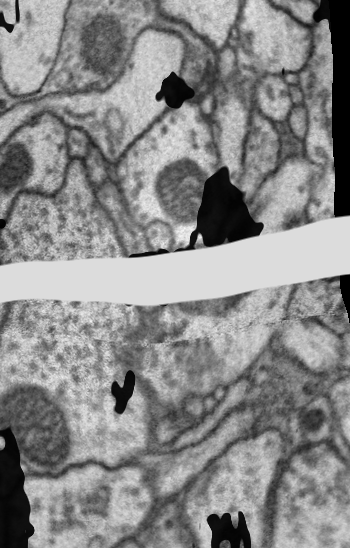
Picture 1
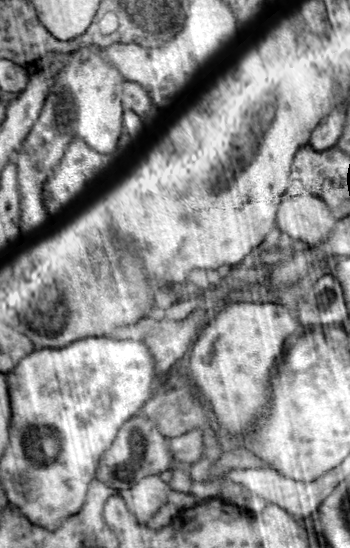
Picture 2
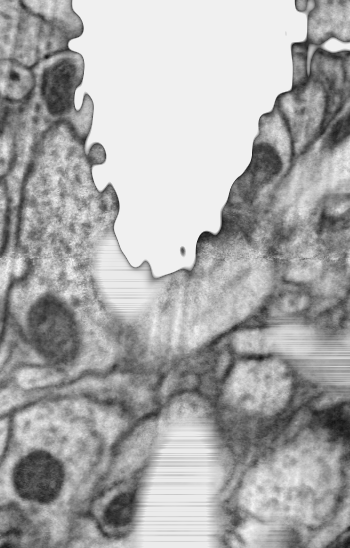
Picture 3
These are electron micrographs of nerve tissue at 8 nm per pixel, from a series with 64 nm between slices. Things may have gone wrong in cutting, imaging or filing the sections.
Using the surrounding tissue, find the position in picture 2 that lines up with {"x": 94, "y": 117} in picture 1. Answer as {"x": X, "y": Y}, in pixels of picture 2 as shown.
{"x": 147, "y": 70}

